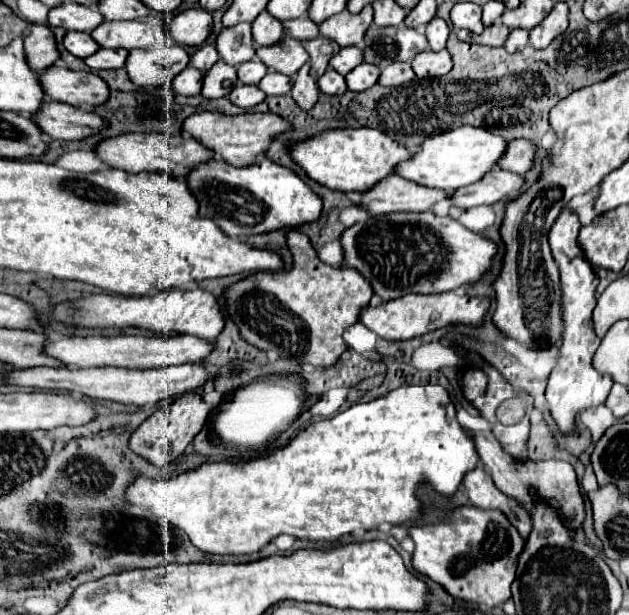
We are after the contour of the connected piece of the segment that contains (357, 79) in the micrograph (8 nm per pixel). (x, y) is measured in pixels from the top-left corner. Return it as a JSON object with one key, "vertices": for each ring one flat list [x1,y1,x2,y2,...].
{"vertices":[[363,62,351,74,347,74,345,80,347,80,347,86,351,92,363,92,363,90,369,90,371,86,377,84,379,74,381,74,379,66,371,66,371,64]]}

